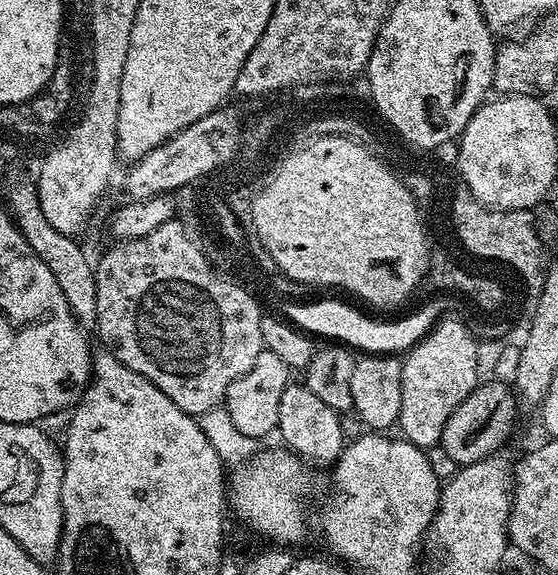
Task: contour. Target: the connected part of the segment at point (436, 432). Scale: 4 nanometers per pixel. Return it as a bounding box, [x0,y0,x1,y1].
[398,316,480,448]

